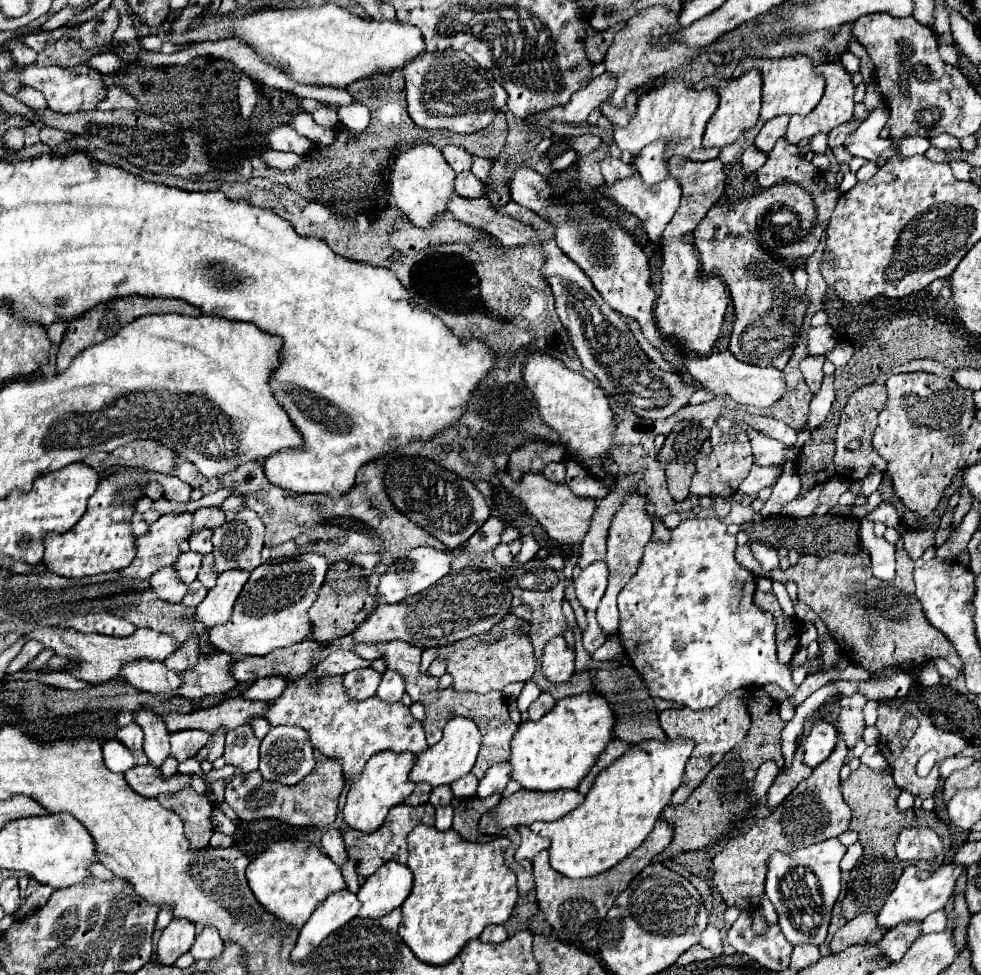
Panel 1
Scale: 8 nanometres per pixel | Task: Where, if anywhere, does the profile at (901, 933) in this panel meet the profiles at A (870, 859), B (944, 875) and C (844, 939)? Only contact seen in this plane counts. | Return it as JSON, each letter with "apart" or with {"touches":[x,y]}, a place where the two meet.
{"A":"apart","B":{"touches":[902,923]},"C":{"touches":[881,937]}}

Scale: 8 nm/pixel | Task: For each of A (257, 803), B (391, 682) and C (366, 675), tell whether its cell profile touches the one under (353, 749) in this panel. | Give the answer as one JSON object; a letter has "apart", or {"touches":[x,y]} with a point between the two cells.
{"A":{"touches":[341,764]},"B":{"touches":[385,701]},"C":{"touches":[351,697]}}

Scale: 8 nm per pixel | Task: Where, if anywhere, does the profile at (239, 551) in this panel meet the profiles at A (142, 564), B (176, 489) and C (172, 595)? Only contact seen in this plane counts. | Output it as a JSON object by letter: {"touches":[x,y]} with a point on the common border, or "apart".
{"A":"apart","B":"apart","C":"apart"}

